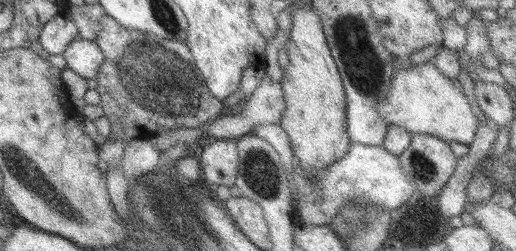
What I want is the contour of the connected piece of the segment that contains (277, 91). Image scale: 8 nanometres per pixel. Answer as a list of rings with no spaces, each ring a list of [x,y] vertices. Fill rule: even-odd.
[[[265,75],[234,111],[222,113],[217,120],[202,125],[201,136],[217,140],[236,140],[250,134],[257,125],[279,123],[283,109],[285,100],[279,83]]]

